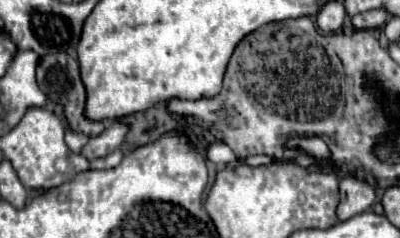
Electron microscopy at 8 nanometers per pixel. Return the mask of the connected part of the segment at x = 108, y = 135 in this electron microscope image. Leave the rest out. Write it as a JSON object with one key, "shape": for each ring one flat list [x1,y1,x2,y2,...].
{"shape":[[115,121,101,135,91,137,89,143,81,149,81,155,85,155,89,161,93,161,97,157,107,157,121,145,121,141,125,141,127,131,129,131,129,123]]}

